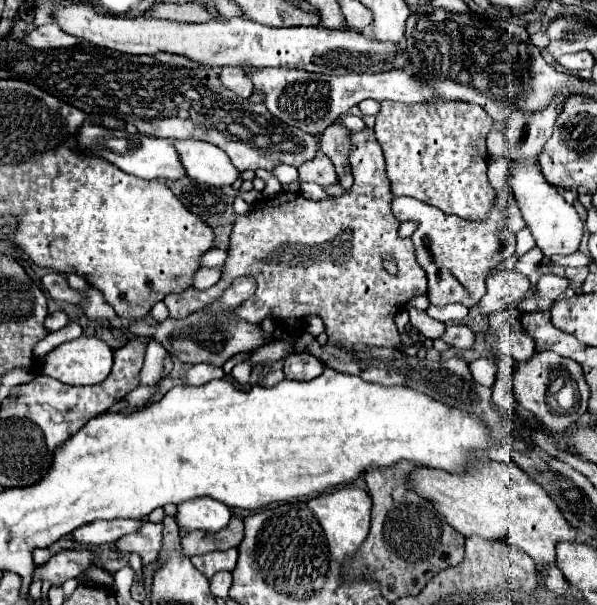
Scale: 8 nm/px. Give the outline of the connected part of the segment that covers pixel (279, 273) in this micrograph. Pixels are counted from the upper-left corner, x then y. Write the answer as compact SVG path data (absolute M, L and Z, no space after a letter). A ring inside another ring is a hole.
M370 129L354 131L354 149L350 153L350 165L354 173L352 189L334 199L310 201L300 193L280 193L260 205L254 205L248 215L238 215L232 225L228 259L222 265L222 279L206 291L194 291L192 287L180 293L166 295L164 303L170 311L170 317L184 319L196 311L202 311L206 305L218 301L222 293L232 285L236 277L250 275L256 279L256 293L234 309L238 319L248 321L250 325L260 325L264 319L272 319L286 327L288 333L298 333L302 319L318 315L326 325L326 335L330 343L364 343L368 347L388 347L404 351L404 343L394 325L394 315L402 311L404 303L410 297L426 293L426 273L416 263L416 249L410 239L398 237L400 223L390 211L390 181L384 171L384 155L378 147L374 133ZM384 257L392 257L398 265L398 275L390 275L384 269Z

